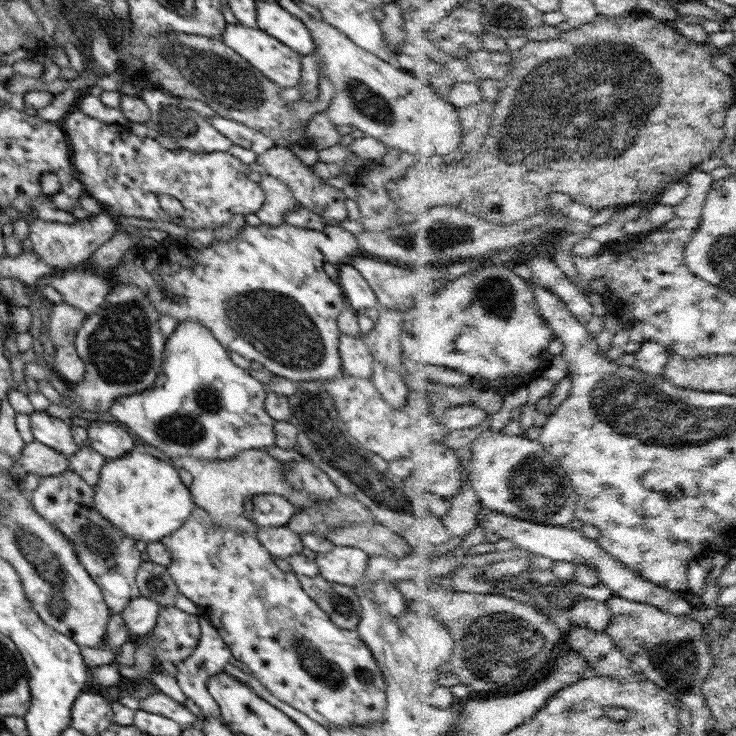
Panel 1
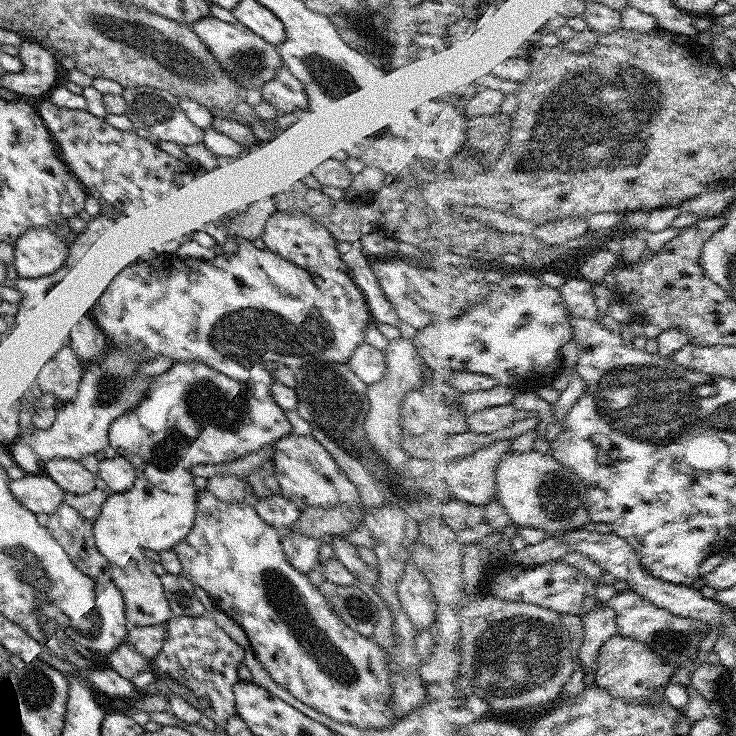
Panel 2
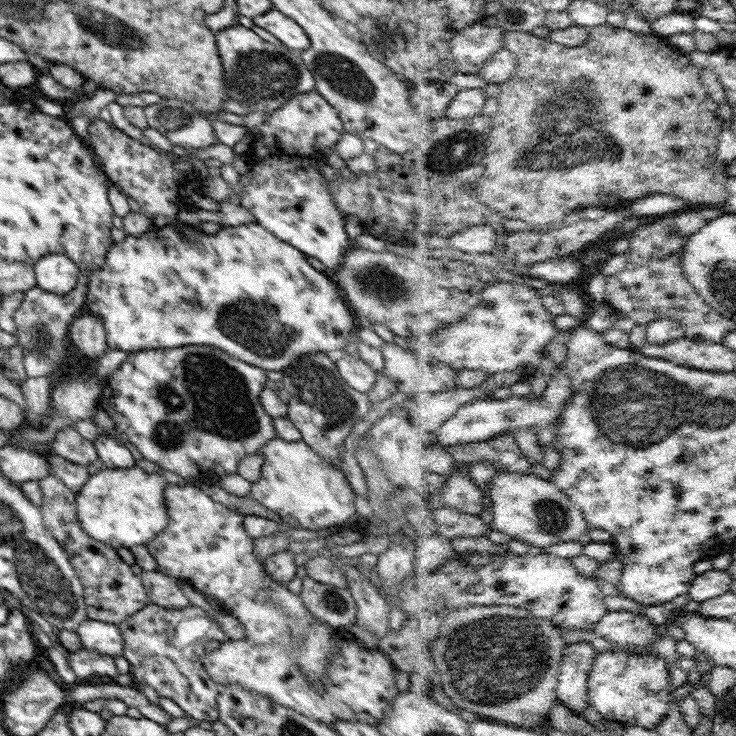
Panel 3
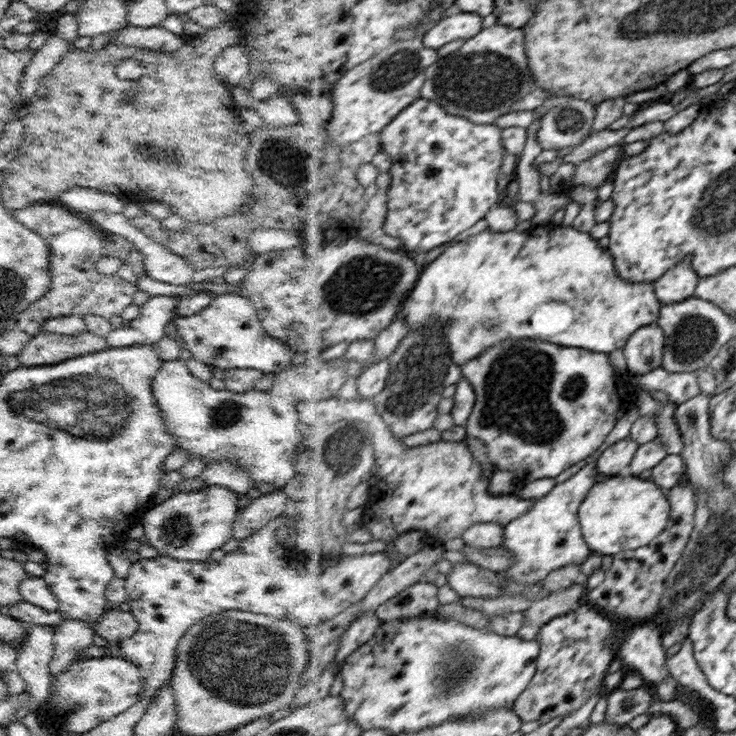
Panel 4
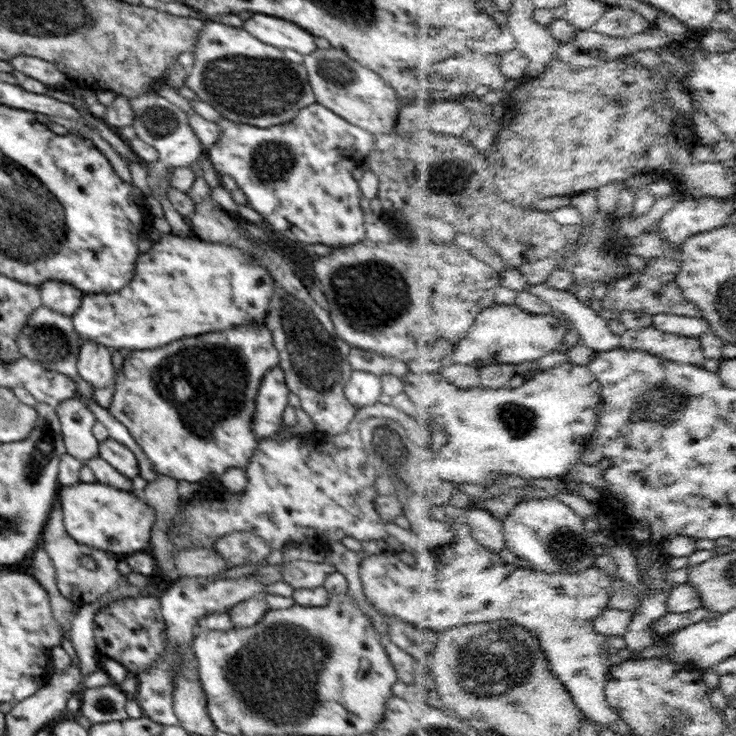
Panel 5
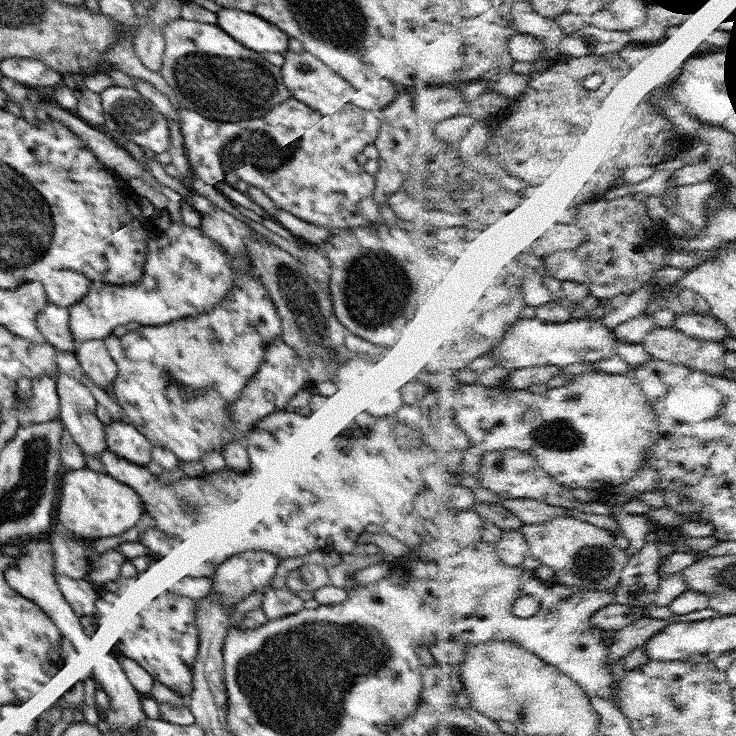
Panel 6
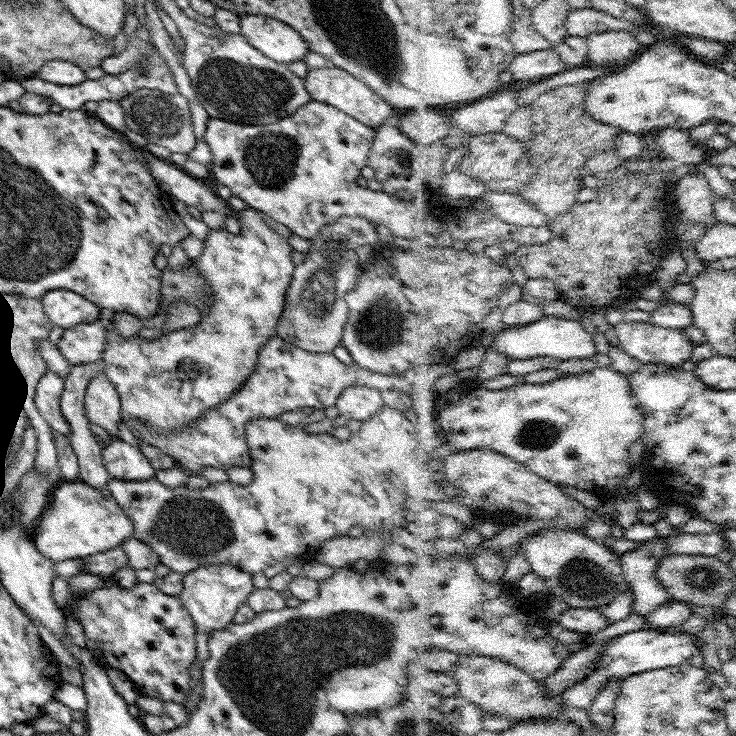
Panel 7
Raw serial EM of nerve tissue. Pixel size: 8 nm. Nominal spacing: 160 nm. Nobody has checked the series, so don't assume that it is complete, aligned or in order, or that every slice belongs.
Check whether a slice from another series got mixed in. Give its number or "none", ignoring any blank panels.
none

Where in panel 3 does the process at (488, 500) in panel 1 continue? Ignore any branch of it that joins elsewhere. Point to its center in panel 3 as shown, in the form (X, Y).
(534, 510)

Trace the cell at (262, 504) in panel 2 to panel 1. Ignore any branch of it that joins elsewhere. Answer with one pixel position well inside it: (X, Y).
(270, 511)

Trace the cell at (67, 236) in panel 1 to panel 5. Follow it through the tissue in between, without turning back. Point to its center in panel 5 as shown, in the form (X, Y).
(63, 298)

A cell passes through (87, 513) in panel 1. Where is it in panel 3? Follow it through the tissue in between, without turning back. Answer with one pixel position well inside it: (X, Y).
(112, 593)

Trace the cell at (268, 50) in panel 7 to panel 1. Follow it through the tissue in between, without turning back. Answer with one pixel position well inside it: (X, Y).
(273, 19)

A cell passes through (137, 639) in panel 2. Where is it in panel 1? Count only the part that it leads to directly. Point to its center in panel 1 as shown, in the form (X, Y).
(141, 615)

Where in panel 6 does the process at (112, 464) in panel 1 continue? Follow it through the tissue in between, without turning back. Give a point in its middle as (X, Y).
(91, 506)

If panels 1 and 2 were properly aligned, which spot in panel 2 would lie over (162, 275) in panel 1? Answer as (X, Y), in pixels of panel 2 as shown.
(161, 297)

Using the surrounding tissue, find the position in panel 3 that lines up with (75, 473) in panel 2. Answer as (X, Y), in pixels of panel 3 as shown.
(67, 439)

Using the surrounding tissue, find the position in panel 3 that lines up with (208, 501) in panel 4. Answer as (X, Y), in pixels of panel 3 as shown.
(527, 501)

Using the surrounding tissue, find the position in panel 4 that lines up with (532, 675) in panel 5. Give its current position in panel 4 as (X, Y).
(203, 675)

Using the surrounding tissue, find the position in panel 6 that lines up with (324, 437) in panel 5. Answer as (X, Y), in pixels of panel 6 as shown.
(345, 438)

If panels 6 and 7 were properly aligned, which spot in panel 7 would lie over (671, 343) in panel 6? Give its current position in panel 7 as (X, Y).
(645, 337)

